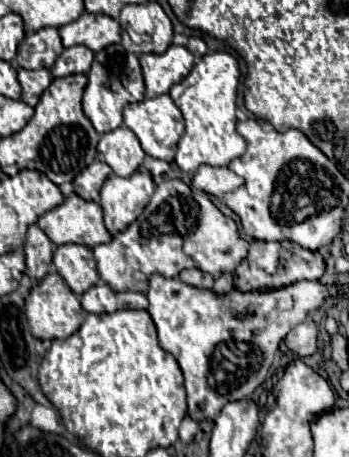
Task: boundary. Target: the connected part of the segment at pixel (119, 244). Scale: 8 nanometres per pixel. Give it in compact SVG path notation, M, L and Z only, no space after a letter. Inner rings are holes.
M167 180L155 188L143 214L127 230L113 236L109 244L95 246L93 254L101 280L109 282L113 290L141 290L145 294L153 272L175 278L181 270L197 266L217 278L225 270L233 272L245 258L247 248L249 244L239 238L235 222L225 218L205 192L193 192L183 180ZM185 238L195 244L193 256L183 252Z

